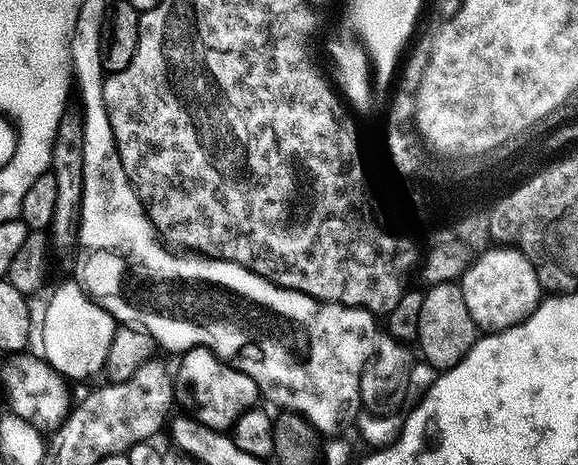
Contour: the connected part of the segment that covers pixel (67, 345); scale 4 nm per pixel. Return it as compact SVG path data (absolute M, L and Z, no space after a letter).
M68 278L53 290L52 297L49 298L48 305L44 308L44 321L41 324L39 321L38 324L38 340L40 336L40 344L44 347L43 359L48 361L48 365L59 376L63 376L69 382L84 380L87 376L94 375L95 372L103 373L104 363L110 354L110 342L114 342L117 327L113 316L106 310L102 310L102 306L95 304L75 279Z

